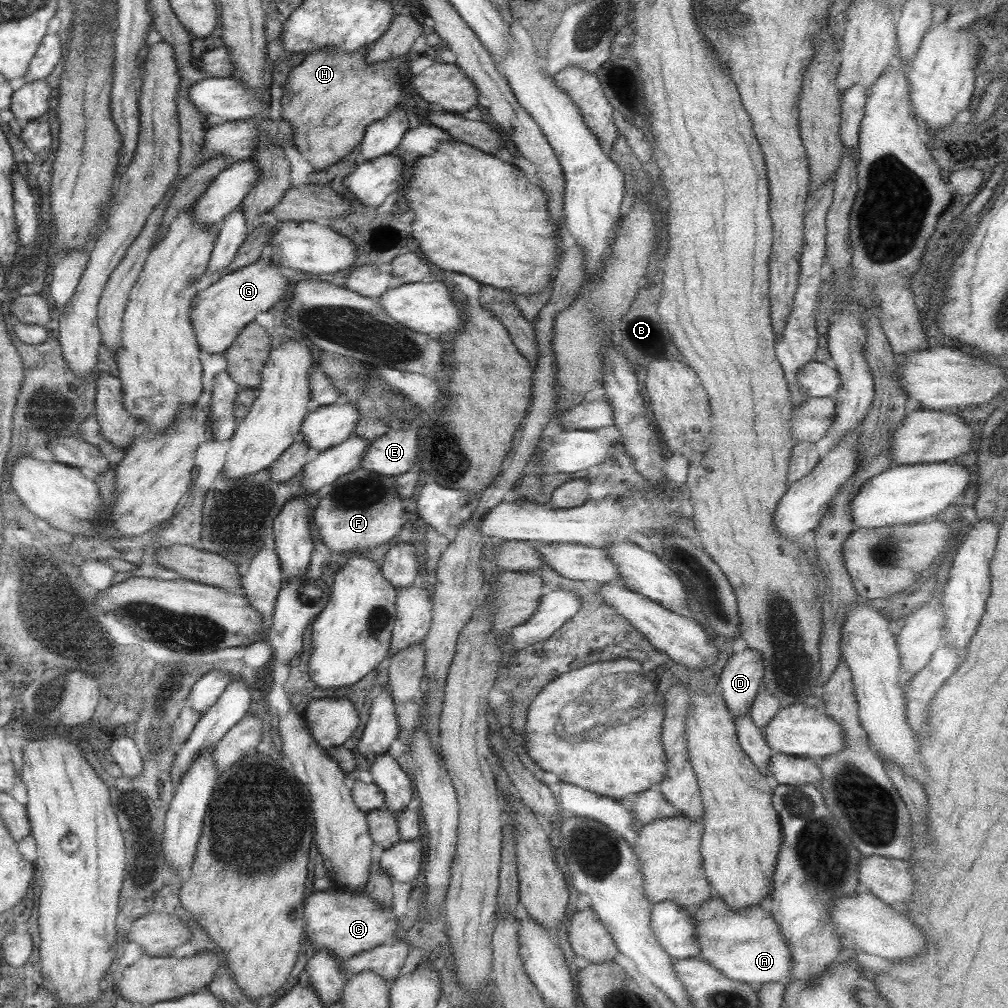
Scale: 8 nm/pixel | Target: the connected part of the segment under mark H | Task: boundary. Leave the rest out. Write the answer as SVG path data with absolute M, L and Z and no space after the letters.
M395 13L390 25L383 34L370 45L362 46L353 52L341 52L334 46L326 46L311 52L288 72L284 92L280 97L281 119L292 130L292 145L311 165L313 170L325 170L335 164L345 154L349 154L363 138L365 127L376 120L385 118L387 110L401 100L399 78L406 72L407 61L404 55L409 47L422 37L422 26L410 15Z

